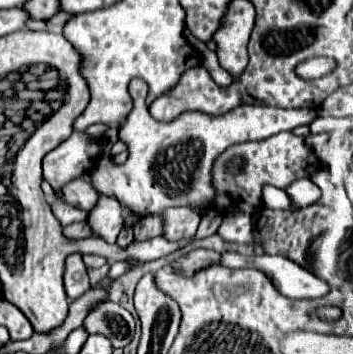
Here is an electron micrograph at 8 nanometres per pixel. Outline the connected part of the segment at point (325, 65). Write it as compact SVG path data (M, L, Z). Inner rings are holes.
M316 57L316 59L306 59L304 63L300 63L296 67L296 73L298 73L298 77L302 77L306 81L312 81L312 79L324 77L326 73L332 73L334 69L336 69L336 61L334 59Z

